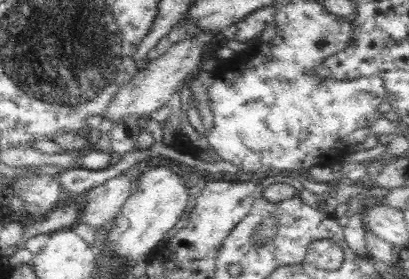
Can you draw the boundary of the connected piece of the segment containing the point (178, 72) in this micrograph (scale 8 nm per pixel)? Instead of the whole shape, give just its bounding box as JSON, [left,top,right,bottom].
[102,31,216,124]

